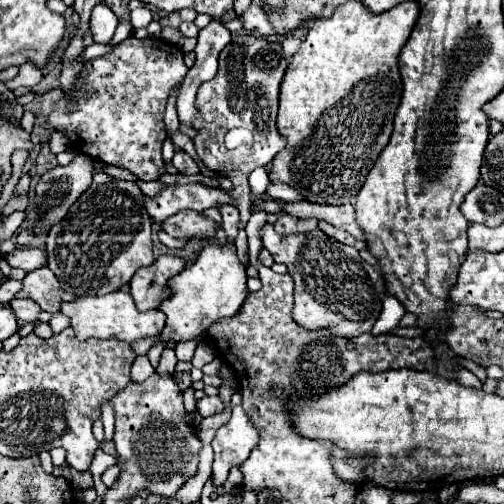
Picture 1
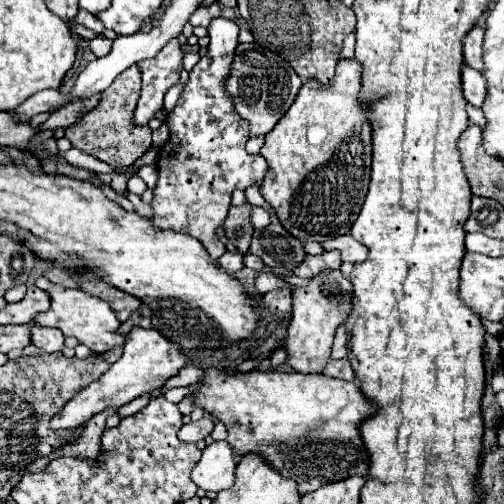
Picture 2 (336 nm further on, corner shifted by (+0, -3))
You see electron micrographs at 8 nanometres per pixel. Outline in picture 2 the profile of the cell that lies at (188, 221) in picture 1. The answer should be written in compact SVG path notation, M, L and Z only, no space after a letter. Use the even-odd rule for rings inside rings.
M214 17L208 25L208 53L203 56L197 65L190 71L190 79L184 85L180 99L172 113L168 115L166 123L170 127L170 139L166 145L160 149L160 159L158 159L158 183L154 187L154 199L152 199L152 209L154 215L152 225L156 229L172 229L178 233L192 235L198 239L212 261L218 261L224 253L226 247L218 239L216 229L224 223L228 209L230 209L230 195L234 189L248 189L252 185L260 187L266 175L266 161L260 155L248 155L246 153L246 141L248 141L248 121L244 121L234 109L232 101L228 101L228 95L224 93L224 77L228 75L228 65L232 63L232 53L238 45L238 23L228 17Z

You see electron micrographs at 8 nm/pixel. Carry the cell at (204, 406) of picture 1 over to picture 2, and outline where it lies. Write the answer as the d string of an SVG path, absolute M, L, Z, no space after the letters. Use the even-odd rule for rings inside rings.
M204 415L200 421L190 421L186 425L182 425L182 429L178 431L178 437L182 441L192 441L198 443L200 439L204 439L206 435L210 435L214 429L214 419L210 415Z

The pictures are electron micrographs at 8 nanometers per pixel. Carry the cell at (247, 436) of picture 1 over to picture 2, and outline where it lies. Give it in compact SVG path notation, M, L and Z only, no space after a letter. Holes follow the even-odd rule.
M212 441L202 451L202 459L192 469L192 481L204 491L222 491L236 481L236 453L228 441Z

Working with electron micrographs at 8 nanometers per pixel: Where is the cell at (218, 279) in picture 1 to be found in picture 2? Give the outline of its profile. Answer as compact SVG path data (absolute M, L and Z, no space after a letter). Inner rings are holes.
M134 327L128 333L130 341L126 341L124 345L124 353L122 357L110 365L110 369L96 381L92 381L88 387L80 389L76 397L72 397L66 407L62 409L62 413L58 413L52 419L52 429L72 429L82 425L84 421L88 421L90 417L94 417L96 413L100 413L106 407L122 407L124 403L146 395L154 389L164 387L164 383L178 375L178 371L186 365L192 363L192 359L170 339L166 339L162 333L156 333L154 327L150 329L142 329L142 327Z

